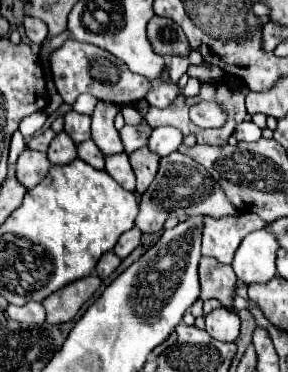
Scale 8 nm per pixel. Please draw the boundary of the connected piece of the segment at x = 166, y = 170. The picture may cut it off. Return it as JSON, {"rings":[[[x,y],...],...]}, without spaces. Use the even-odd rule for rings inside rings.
{"rings":[[[173,151],[171,155],[161,159],[157,177],[153,179],[149,189],[141,195],[135,227],[141,233],[157,233],[163,229],[163,223],[167,217],[177,217],[179,221],[183,221],[191,215],[223,217],[223,215],[235,215],[235,213],[237,209],[227,201],[219,183],[213,181],[213,177],[209,177],[209,173],[201,169],[201,165],[195,163],[189,155]]]}

